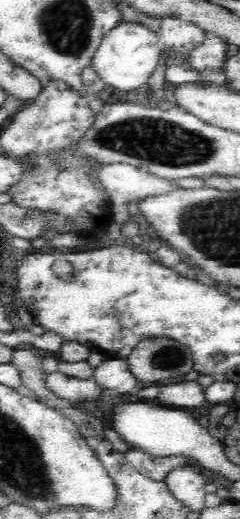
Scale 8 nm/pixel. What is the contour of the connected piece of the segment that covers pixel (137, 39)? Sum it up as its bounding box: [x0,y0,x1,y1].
[90,22,161,93]

